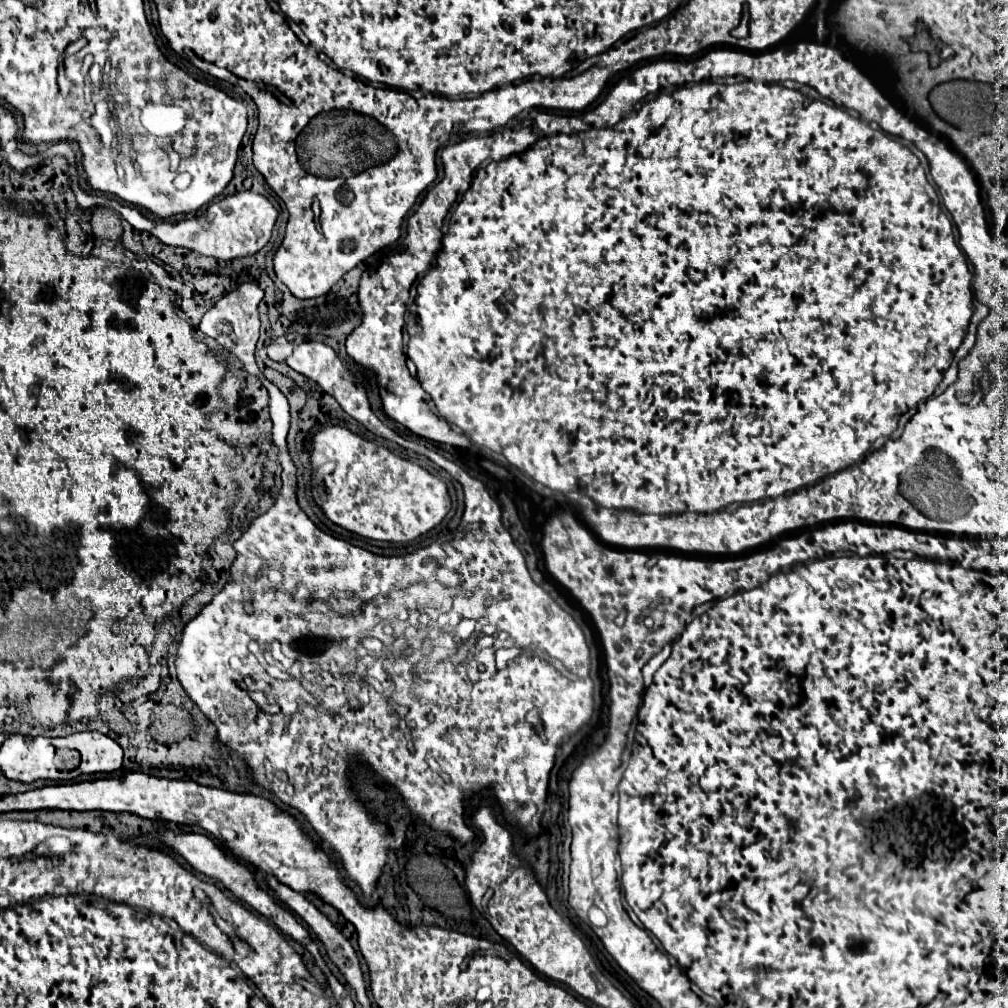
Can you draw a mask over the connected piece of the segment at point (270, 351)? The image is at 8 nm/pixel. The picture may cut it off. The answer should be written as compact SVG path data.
M273 342L273 344L267 348L267 356L269 356L271 360L275 360L275 362L283 362L291 352L293 352L293 344L289 344L289 342L285 342L285 344Z

